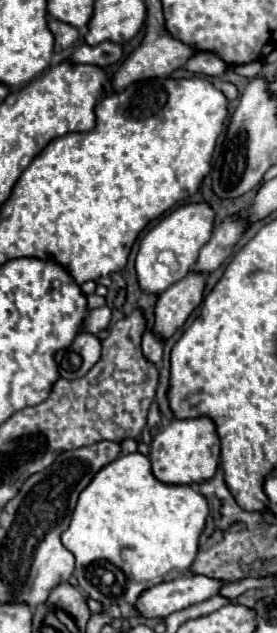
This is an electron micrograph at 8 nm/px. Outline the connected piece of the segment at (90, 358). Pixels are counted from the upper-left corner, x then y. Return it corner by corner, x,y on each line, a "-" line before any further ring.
81,332
75,338
75,342
71,344
71,350
81,356
81,366
75,372
61,370
61,376
63,378
81,378
99,362
99,358
101,358
101,340
91,332

